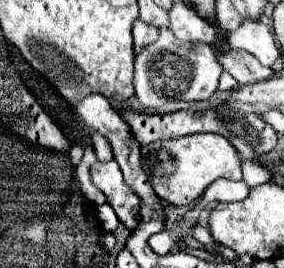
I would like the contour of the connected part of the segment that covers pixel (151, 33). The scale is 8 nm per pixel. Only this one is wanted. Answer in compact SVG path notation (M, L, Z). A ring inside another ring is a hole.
M137 19L135 25L133 25L133 51L137 53L137 51L141 51L143 45L149 45L149 43L157 41L157 35L159 35L157 29L153 29L151 25L143 25Z

